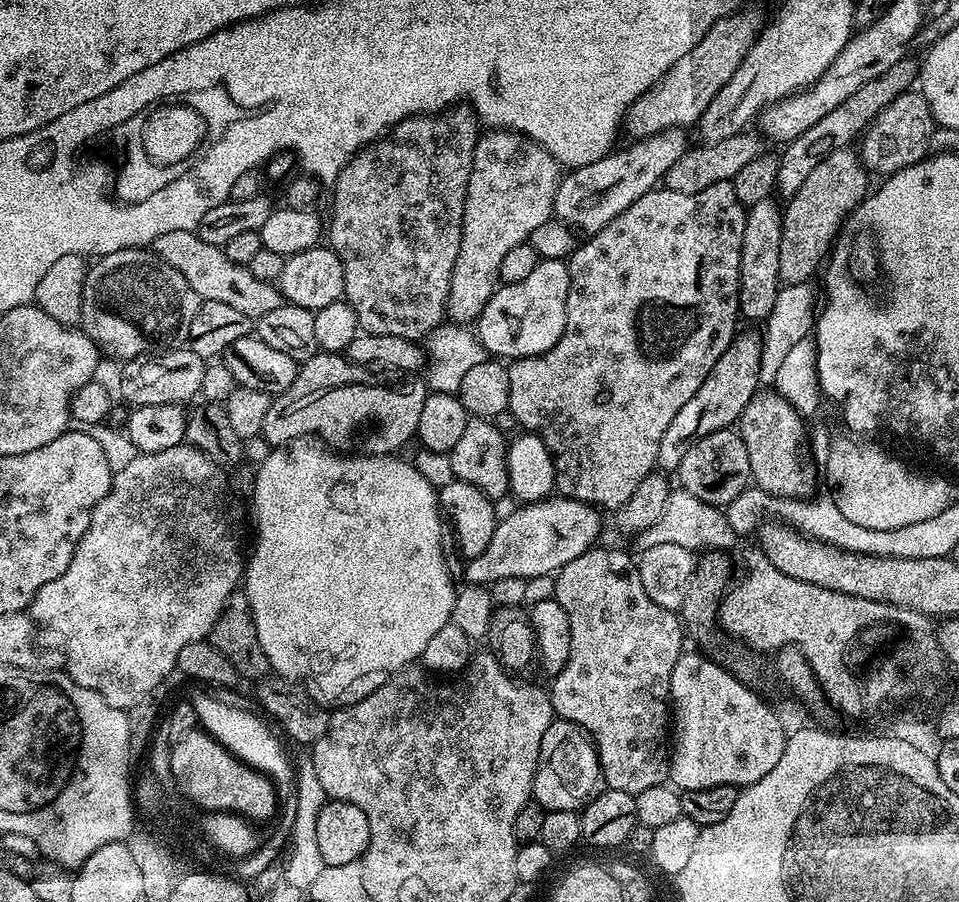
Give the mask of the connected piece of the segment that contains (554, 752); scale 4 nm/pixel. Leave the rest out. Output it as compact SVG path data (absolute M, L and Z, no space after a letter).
M553 719L542 737L542 750L538 754L538 766L532 783L532 795L540 807L549 812L583 809L597 791L601 780L596 745L588 733L568 720Z

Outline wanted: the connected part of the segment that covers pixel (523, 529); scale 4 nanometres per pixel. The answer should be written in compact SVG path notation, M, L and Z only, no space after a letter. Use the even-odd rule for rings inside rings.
M553 494L546 500L533 500L521 503L510 514L510 518L499 521L494 530L494 538L490 538L490 546L473 560L467 561L463 566L464 580L470 584L483 584L490 586L498 582L498 578L522 578L530 580L539 576L552 576L559 572L566 562L574 562L578 554L588 551L599 541L602 525L600 525L601 513L591 504L583 504L577 500L571 500L569 496Z

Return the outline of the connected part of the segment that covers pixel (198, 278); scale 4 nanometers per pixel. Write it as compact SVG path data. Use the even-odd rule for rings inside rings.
M170 230L170 234L162 234L152 241L150 248L161 260L170 262L170 266L174 266L186 282L190 282L201 301L226 302L226 306L234 306L234 310L242 310L242 314L250 318L268 314L282 303L279 287L275 283L254 278L247 266L230 262L223 247L202 242L199 231Z

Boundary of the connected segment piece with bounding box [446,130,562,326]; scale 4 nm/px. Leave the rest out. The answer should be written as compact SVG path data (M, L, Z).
M488 130L477 140L464 203L462 242L458 250L458 262L454 262L450 278L450 294L446 305L446 316L449 321L468 326L480 317L486 302L490 302L500 284L502 258L512 247L525 243L529 234L538 230L542 222L553 219L555 192L559 188L561 177L561 165L556 163L542 145L531 140L529 136L522 135L521 132Z

